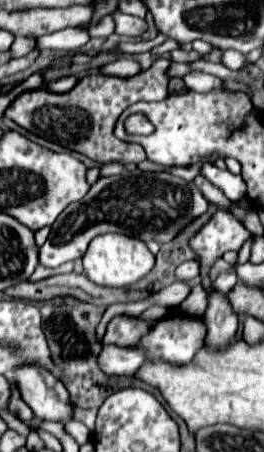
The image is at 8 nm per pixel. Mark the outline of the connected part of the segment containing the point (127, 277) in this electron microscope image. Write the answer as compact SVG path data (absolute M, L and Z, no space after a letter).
M105 233L105 235L97 235L85 255L83 255L83 267L85 267L85 275L97 283L97 285L105 285L105 287L125 287L131 285L135 281L139 281L143 275L147 275L155 265L155 257L151 255L151 251L147 249L147 245L141 239L131 239L125 235L115 235L115 233Z

